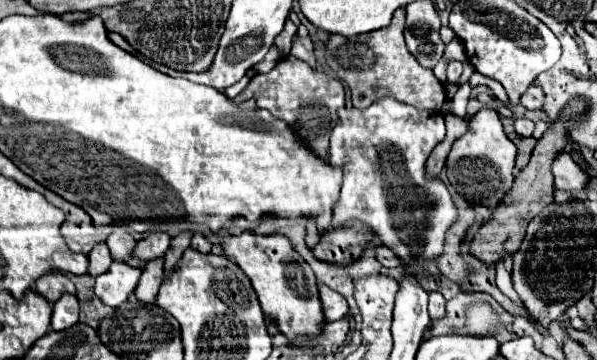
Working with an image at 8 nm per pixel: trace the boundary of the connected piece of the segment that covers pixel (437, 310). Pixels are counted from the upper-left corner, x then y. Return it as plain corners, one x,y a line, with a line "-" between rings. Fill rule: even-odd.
438,291
430,293
430,307
428,307
428,311
430,311
432,319
444,317
444,303
446,303
446,299
444,299
442,293
438,293

